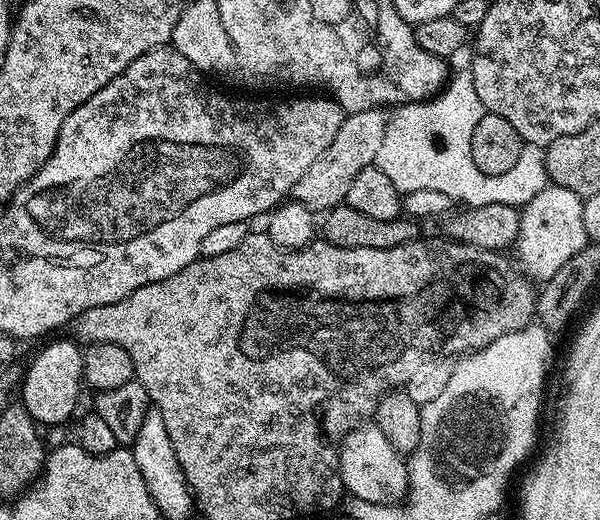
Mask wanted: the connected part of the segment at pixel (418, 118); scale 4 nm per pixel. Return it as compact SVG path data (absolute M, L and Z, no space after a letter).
M453 72L436 96L427 101L412 101L408 105L401 105L389 116L386 135L382 135L382 147L378 147L374 164L382 171L382 175L388 176L390 183L394 183L402 195L419 189L430 189L442 191L442 195L450 195L453 203L460 204L461 201L464 207L478 208L492 203L523 207L527 201L534 199L534 195L538 195L538 191L550 184L544 166L545 150L539 145L521 144L518 163L514 163L510 171L502 175L486 175L478 171L474 155L470 155L470 139L474 135L474 127L478 127L478 119L482 119L485 112L484 104L478 99L478 91L474 91L471 72Z

